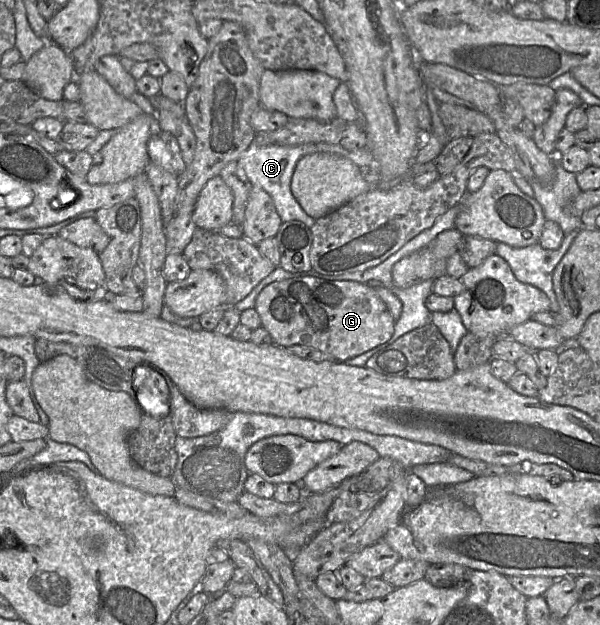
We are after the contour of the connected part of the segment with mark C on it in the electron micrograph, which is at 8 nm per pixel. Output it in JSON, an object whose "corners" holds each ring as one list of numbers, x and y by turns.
{"corners":[[255,139,248,149,240,155,236,163,244,171,253,188,260,188,271,197,282,222,297,220,311,228,316,219,309,216,293,196,291,192,291,180,297,162,305,155,317,152,342,156,350,160,360,169,366,166,373,166,375,163,373,155,368,147,356,151,348,151,339,144,330,144,326,142,297,146,259,145,255,142]]}

